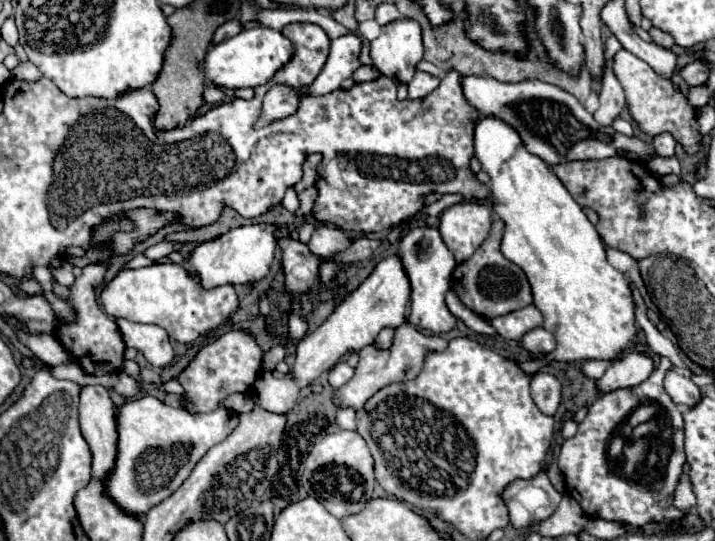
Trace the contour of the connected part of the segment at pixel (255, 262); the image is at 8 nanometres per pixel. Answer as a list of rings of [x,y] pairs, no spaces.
[[[256,223],[256,225],[246,225],[228,231],[226,235],[206,241],[198,245],[190,257],[190,271],[202,277],[202,285],[206,289],[212,289],[216,285],[246,285],[254,279],[266,277],[270,271],[272,259],[274,259],[274,229],[268,223]]]

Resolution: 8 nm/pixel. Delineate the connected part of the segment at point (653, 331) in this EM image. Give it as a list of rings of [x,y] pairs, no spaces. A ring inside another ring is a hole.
[[[636,309],[636,317],[638,317],[638,325],[642,327],[642,331],[646,333],[646,341],[650,345],[650,349],[662,357],[668,357],[672,361],[674,367],[680,367],[680,369],[686,369],[684,361],[680,359],[680,353],[678,349],[674,347],[674,343],[670,339],[666,339],[638,309]]]

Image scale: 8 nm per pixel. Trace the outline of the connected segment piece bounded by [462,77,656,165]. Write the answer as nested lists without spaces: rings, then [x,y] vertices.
[[[464,77],[462,85],[470,105],[474,105],[484,117],[496,115],[498,119],[504,119],[504,123],[520,135],[524,147],[548,165],[576,159],[606,159],[622,153],[624,149],[636,153],[640,161],[656,155],[656,151],[638,137],[626,137],[616,133],[612,127],[602,127],[574,95],[556,85],[538,79],[524,83],[500,83],[492,77]]]

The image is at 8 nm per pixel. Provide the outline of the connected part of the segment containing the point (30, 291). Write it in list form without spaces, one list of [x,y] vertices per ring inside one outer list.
[[[24,277],[18,283],[18,289],[24,291],[26,295],[42,295],[42,287],[40,287],[40,283],[34,277]]]

